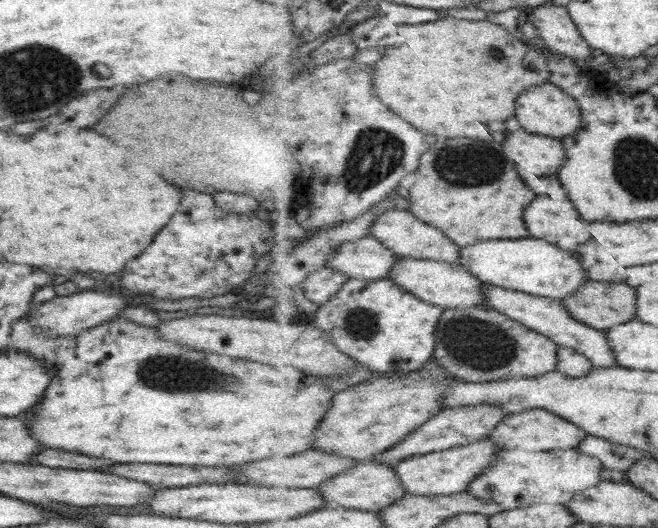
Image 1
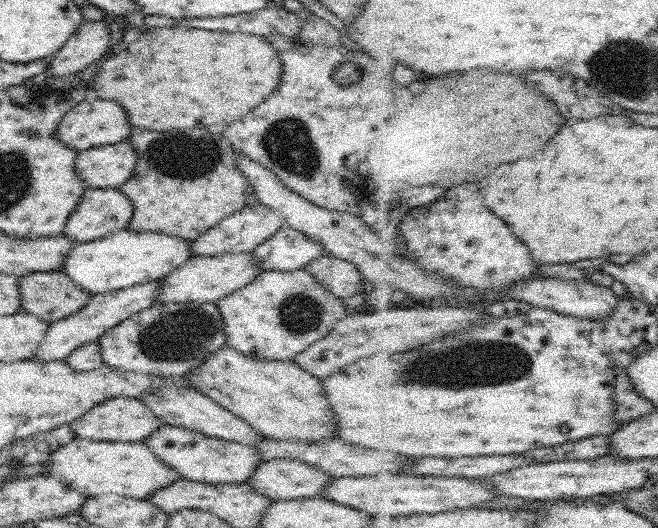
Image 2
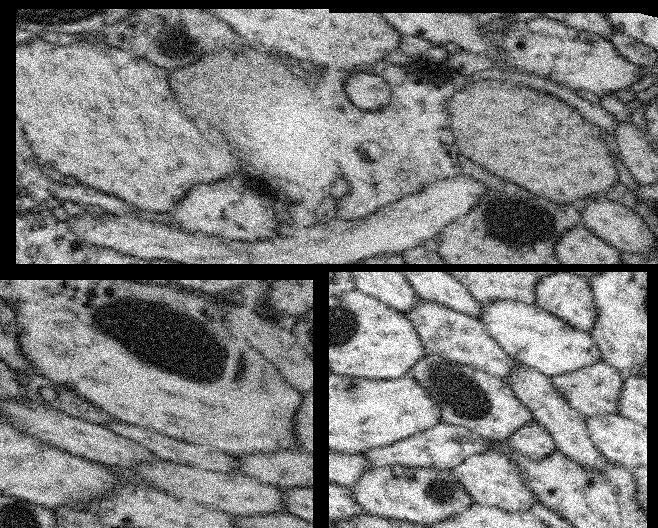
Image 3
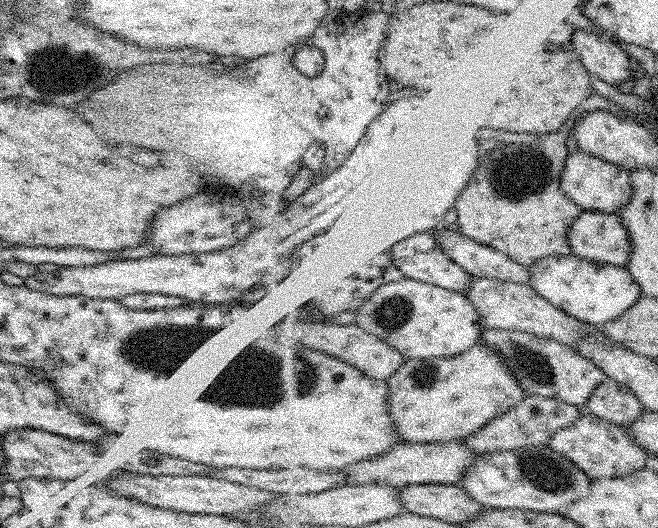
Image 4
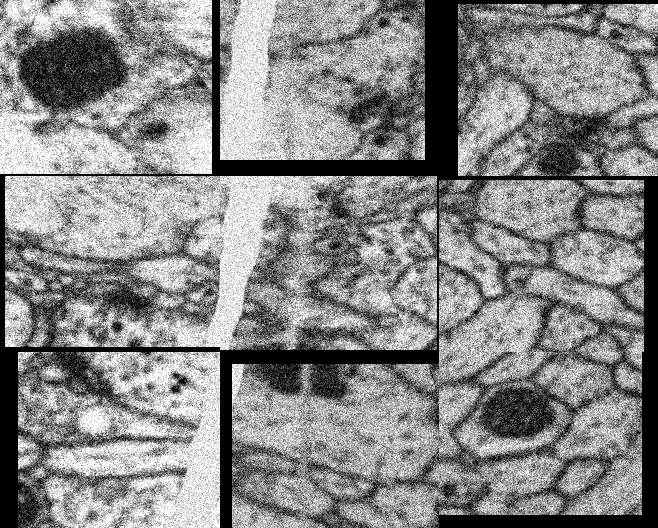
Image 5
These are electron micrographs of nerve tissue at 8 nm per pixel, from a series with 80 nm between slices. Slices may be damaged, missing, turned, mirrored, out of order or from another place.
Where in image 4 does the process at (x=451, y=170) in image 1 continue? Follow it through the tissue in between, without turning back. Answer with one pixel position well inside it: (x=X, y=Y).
(x=517, y=204)

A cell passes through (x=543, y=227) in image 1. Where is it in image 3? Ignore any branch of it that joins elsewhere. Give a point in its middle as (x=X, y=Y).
(x=568, y=296)

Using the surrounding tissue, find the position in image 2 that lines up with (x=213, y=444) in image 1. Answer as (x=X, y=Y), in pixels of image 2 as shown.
(x=451, y=435)

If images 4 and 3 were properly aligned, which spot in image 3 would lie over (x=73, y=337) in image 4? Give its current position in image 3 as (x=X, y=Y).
(x=63, y=288)

